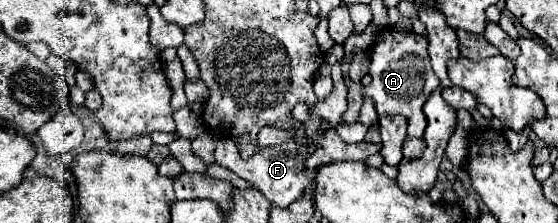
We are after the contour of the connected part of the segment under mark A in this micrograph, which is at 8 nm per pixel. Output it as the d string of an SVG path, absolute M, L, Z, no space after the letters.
M387 27L381 31L381 41L371 45L371 67L369 75L373 77L373 83L369 87L363 87L363 95L373 97L377 113L389 115L389 113L401 113L409 119L409 135L411 137L423 137L427 119L423 115L423 105L437 89L437 75L431 69L429 53L427 53L427 39L417 33L399 33L393 27Z

